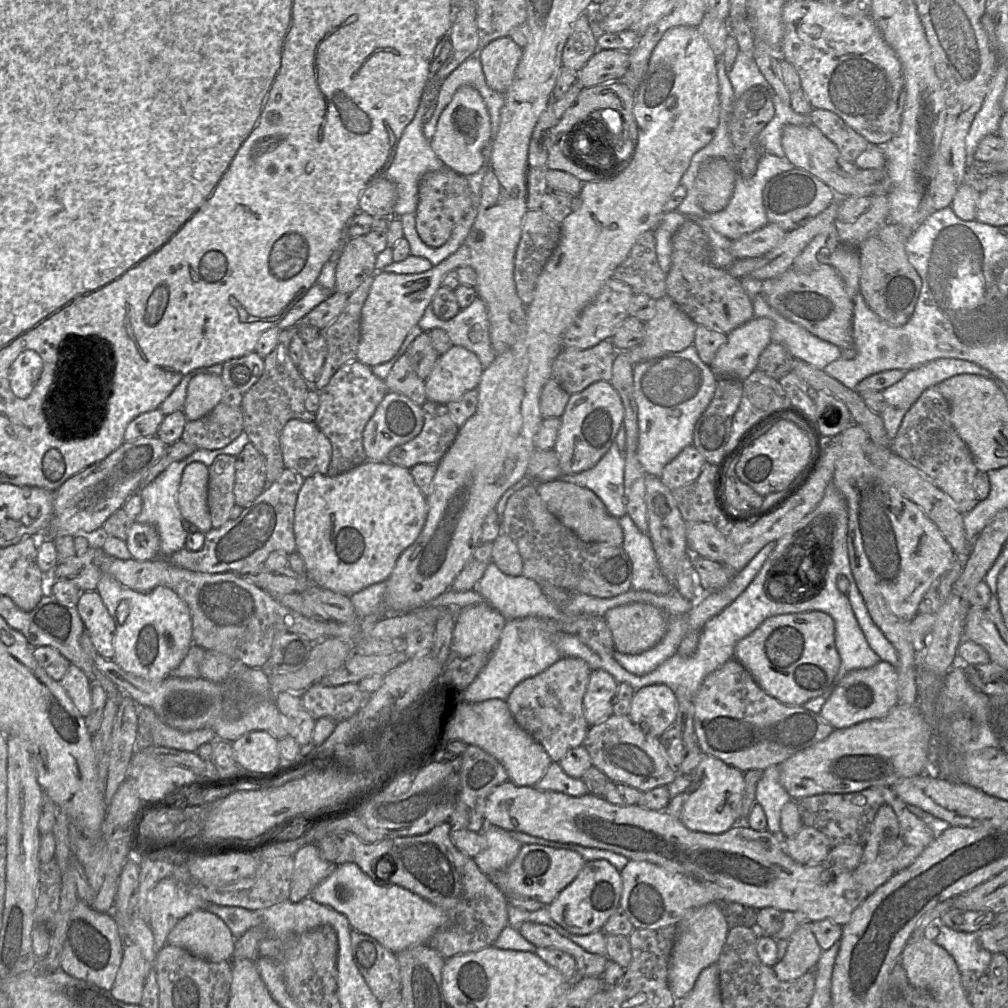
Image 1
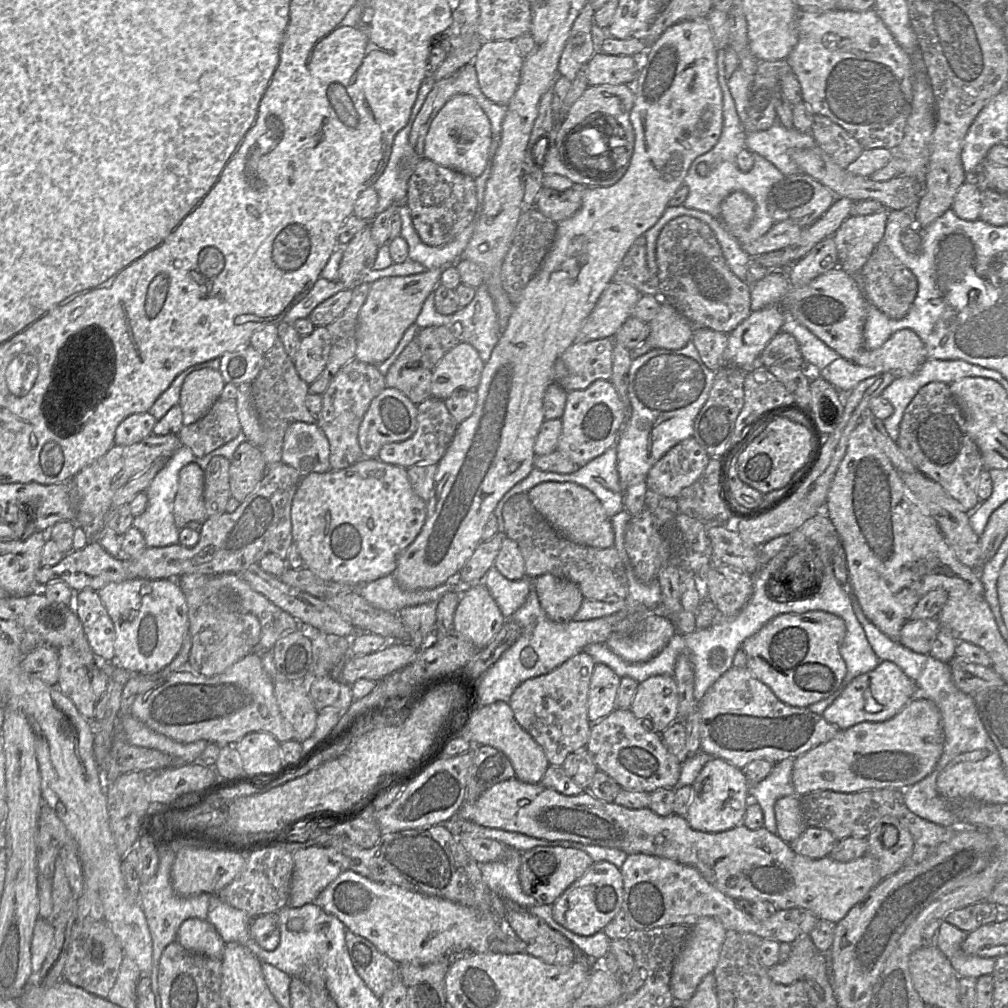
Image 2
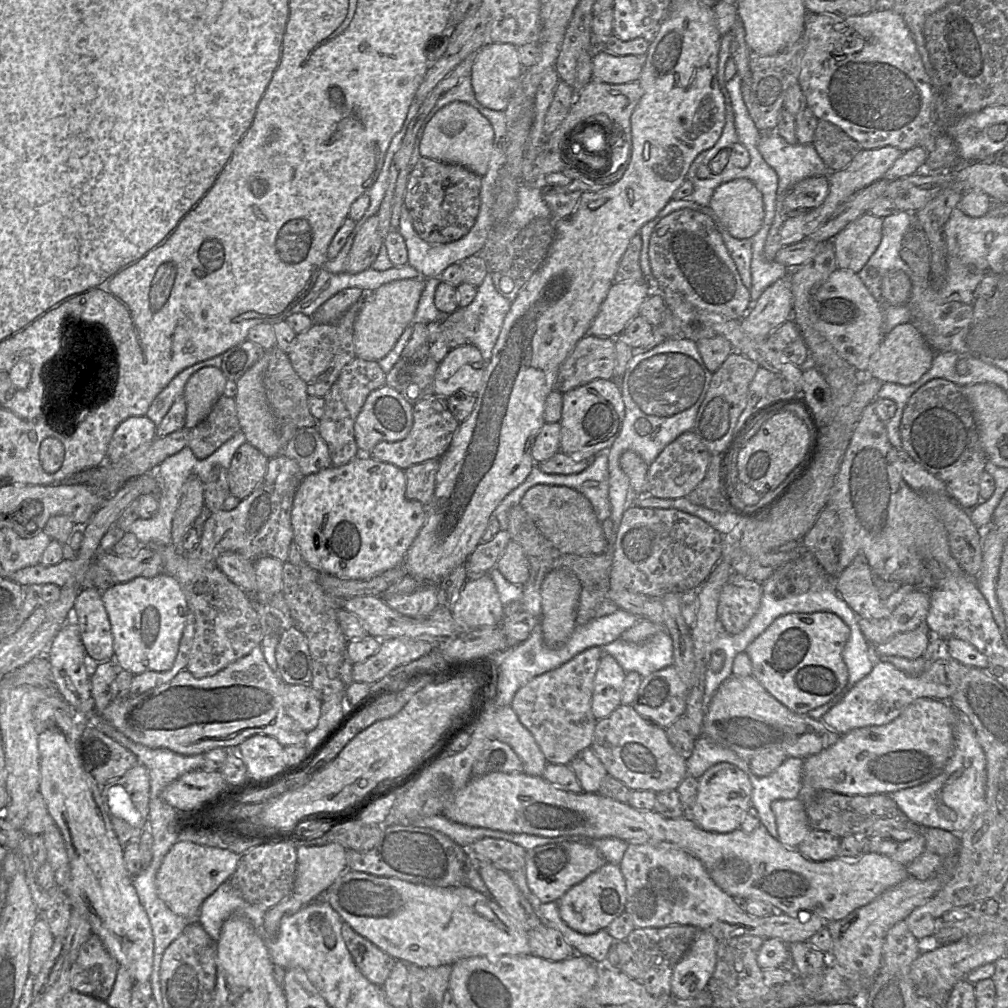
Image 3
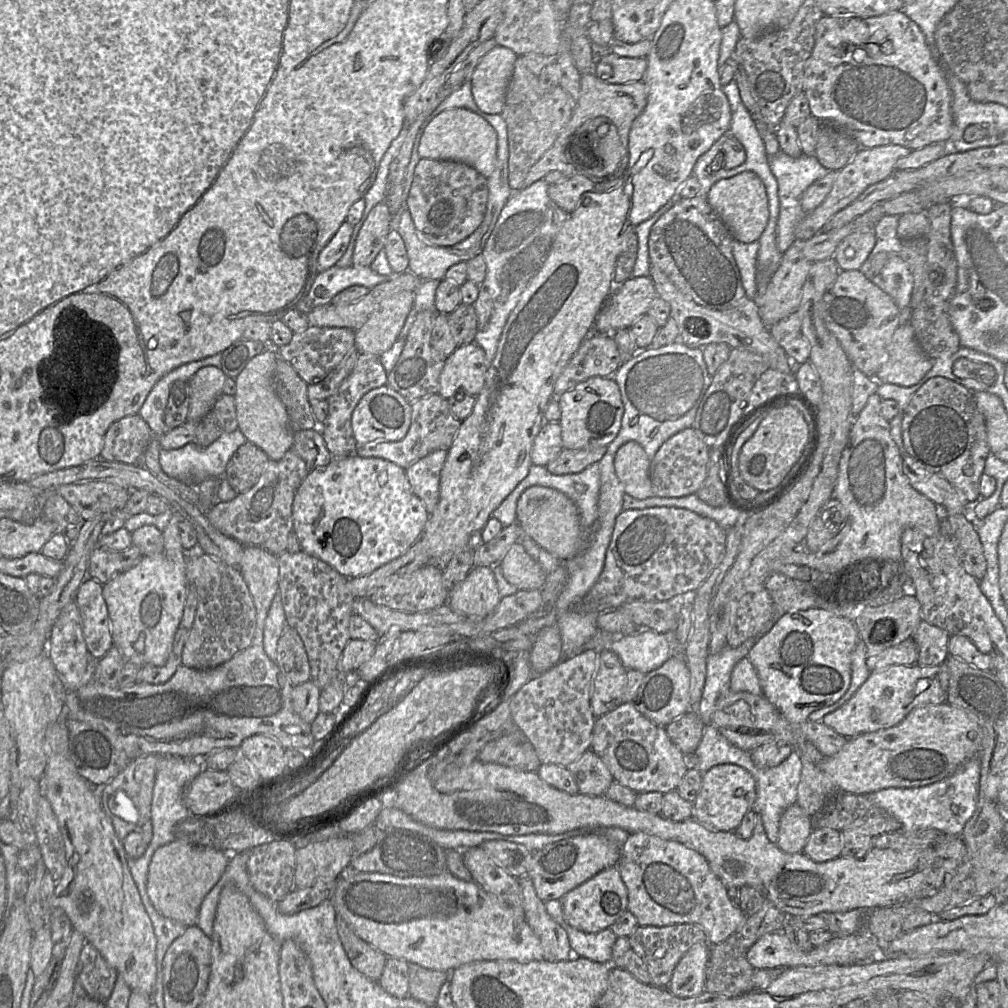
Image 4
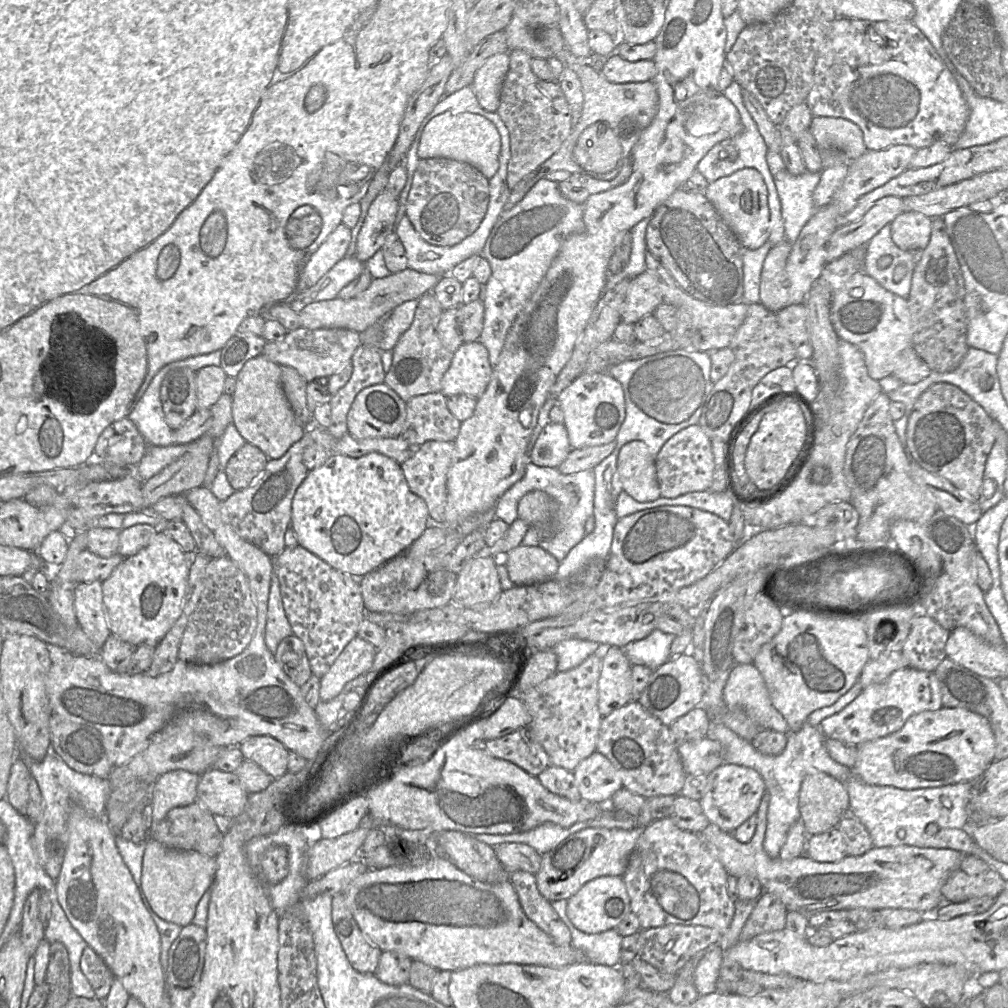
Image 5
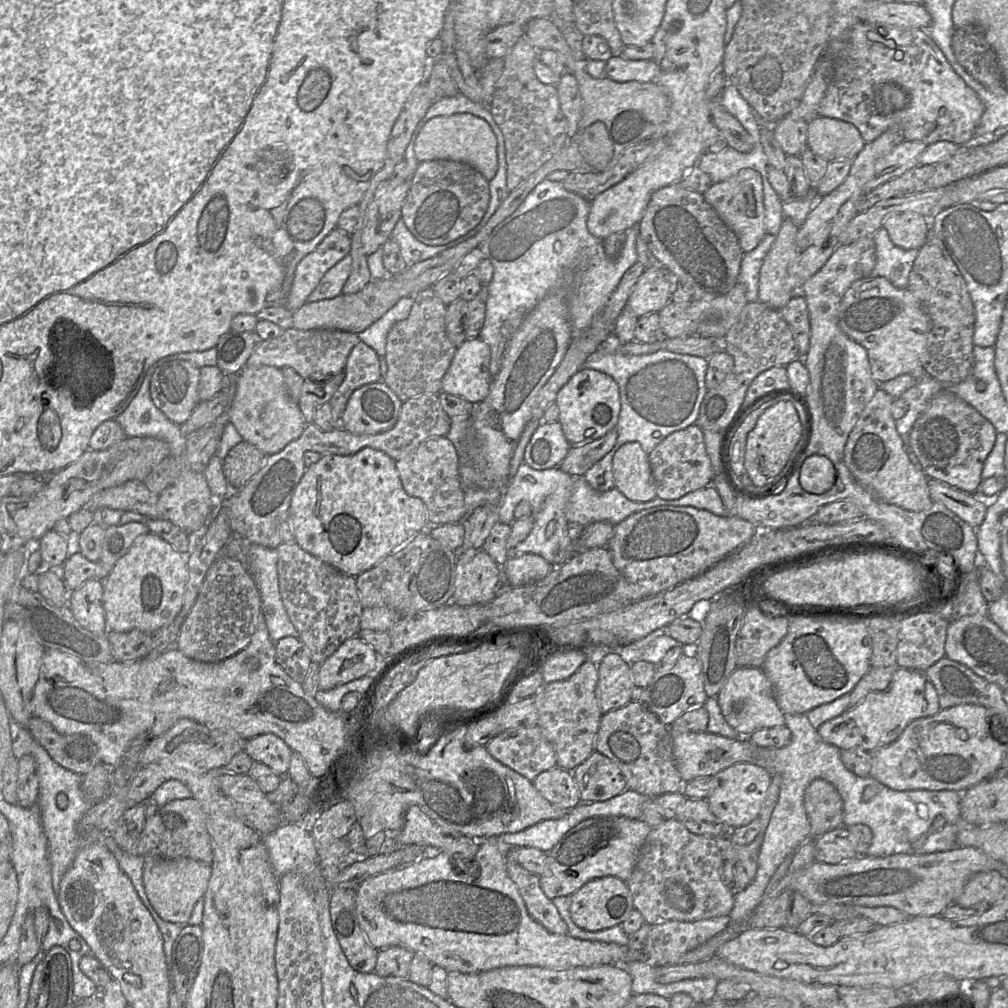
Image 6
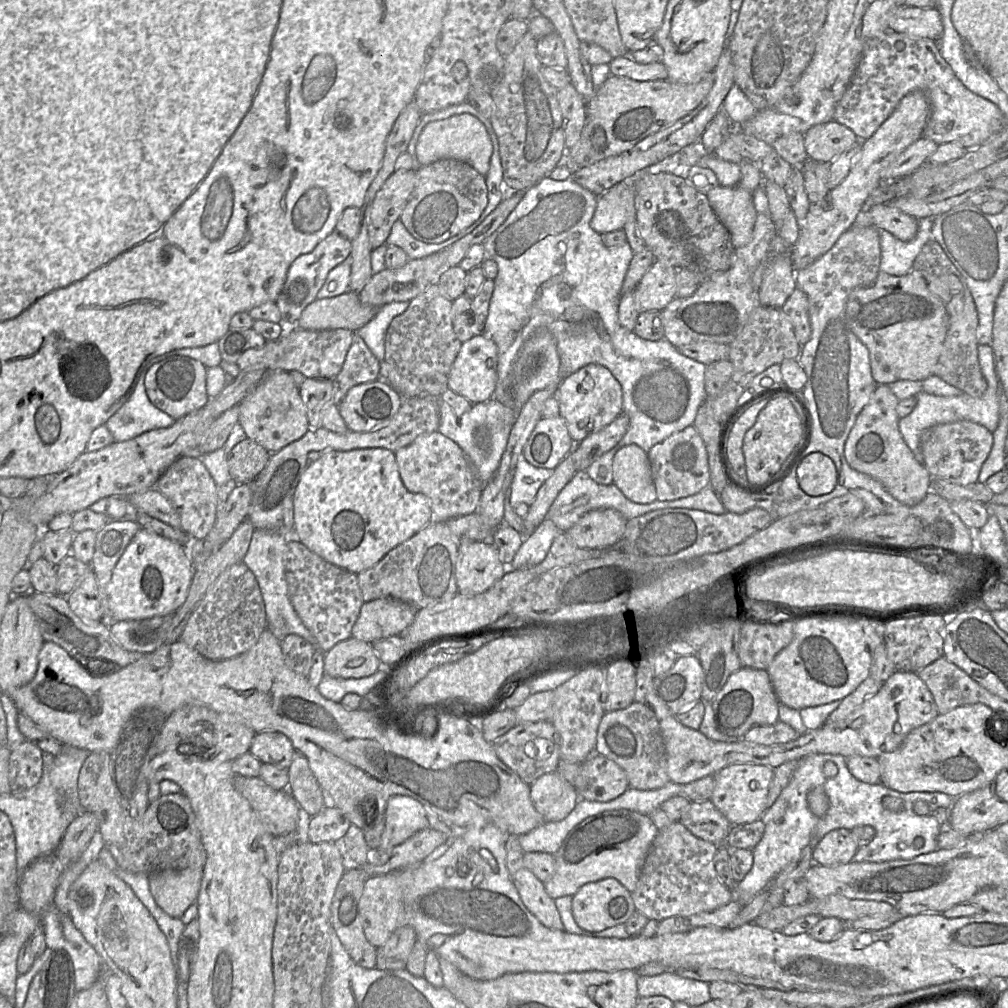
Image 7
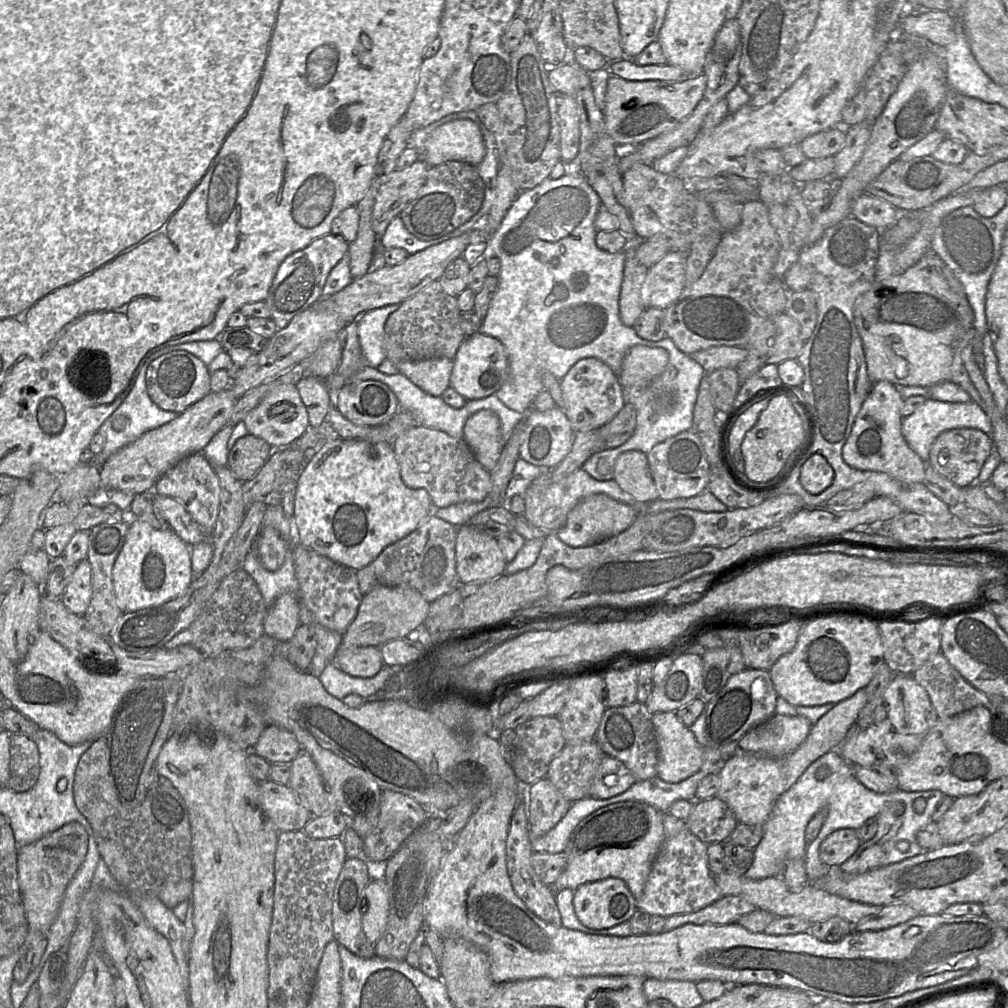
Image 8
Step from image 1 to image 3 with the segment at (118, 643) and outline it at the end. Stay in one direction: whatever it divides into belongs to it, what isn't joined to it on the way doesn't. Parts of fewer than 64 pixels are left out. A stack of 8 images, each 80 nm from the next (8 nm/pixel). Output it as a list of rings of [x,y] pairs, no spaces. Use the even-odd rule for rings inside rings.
[[[163,572],[152,578],[136,577],[127,582],[116,583],[101,592],[112,628],[114,661],[118,667],[133,675],[168,670],[177,655],[188,614],[186,598],[177,580]]]

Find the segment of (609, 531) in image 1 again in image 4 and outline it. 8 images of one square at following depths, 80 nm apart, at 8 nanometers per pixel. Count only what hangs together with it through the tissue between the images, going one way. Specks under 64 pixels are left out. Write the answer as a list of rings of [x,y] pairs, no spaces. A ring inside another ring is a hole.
[[[538,485],[528,487],[517,501],[516,522],[523,533],[560,561],[571,559],[586,548],[587,537],[580,526],[576,504],[554,488]]]

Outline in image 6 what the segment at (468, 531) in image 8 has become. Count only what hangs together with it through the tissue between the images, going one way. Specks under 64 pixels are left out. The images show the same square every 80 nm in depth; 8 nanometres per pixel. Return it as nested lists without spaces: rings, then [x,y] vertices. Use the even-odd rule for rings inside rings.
[[[482,548],[482,549],[466,549],[461,551],[457,557],[456,572],[454,580],[454,593],[452,595],[452,602],[455,602],[462,606],[471,606],[475,604],[486,604],[490,602],[497,594],[503,589],[500,587],[499,580],[499,567],[504,566],[498,565],[494,559]]]

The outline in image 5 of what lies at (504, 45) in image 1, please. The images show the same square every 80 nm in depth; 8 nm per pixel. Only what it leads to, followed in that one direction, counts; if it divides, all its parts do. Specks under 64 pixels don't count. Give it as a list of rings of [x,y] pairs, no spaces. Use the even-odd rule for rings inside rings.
[[[508,52],[489,57],[477,70],[472,89],[480,106],[488,112],[496,112],[500,104],[500,93],[509,70]]]

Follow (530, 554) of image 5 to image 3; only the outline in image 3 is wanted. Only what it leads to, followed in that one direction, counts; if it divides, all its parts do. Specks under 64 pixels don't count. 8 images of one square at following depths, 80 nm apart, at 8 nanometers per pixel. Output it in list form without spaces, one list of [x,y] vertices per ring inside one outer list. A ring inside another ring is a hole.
[[[513,540],[507,544],[495,568],[508,582],[519,586],[524,586],[530,576],[528,557]]]

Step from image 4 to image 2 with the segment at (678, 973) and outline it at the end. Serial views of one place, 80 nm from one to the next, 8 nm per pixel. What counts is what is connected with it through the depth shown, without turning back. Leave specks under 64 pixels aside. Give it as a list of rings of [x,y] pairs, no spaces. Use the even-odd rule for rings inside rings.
[[[703,917],[690,927],[689,936],[675,961],[670,981],[671,992],[676,1000],[682,1003],[689,1001],[702,979],[714,972],[727,935],[728,931],[722,923],[712,917]]]

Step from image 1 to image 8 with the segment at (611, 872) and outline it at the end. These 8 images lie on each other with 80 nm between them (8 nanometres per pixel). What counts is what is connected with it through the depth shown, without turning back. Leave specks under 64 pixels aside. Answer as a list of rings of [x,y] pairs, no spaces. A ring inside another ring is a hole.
[[[620,878],[582,884],[574,890],[574,912],[590,929],[608,929],[629,921],[637,908],[636,898]]]

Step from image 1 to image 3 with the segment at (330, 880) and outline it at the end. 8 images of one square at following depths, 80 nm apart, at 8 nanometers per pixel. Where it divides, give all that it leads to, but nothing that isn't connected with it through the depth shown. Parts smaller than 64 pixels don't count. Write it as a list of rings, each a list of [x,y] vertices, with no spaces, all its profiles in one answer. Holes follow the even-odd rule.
[[[347,869],[325,891],[321,900],[327,901],[343,922],[380,950],[397,961],[418,967],[452,966],[470,957],[530,954],[527,932],[489,895],[477,892],[468,885],[439,888]]]

